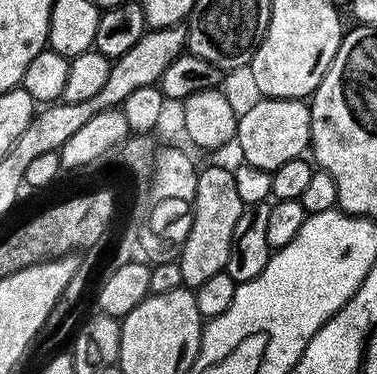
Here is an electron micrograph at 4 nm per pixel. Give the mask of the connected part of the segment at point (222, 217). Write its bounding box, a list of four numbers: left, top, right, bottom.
[176,162,244,290]

